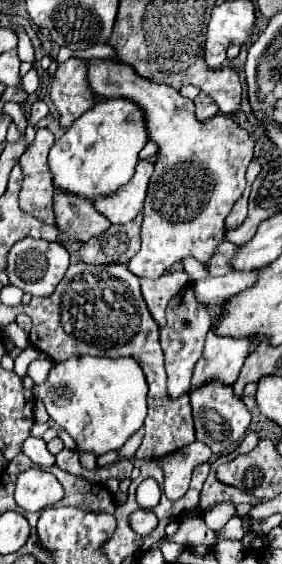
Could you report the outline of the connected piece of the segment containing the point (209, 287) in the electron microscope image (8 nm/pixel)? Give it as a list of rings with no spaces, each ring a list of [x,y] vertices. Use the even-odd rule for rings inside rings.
[[[256,271],[250,273],[226,273],[224,277],[206,277],[194,281],[196,301],[202,305],[222,305],[230,297],[248,289],[256,281]]]

